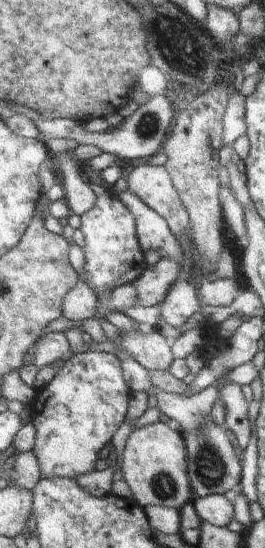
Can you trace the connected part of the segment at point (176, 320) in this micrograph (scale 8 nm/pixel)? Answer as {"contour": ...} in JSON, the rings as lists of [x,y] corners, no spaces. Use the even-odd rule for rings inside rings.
{"contour":[[[179,278],[161,304],[161,316],[164,320],[177,328],[185,326],[189,316],[201,310],[202,300],[197,290],[186,278]]]}

